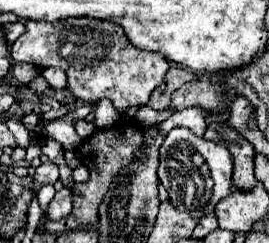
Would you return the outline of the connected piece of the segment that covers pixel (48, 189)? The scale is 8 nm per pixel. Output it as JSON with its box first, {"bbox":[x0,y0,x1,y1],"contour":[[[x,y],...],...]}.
{"bbox":[38,184,56,226],"contour":[[[51,184],[44,185],[38,193],[38,201],[43,210],[43,216],[39,222],[39,226],[46,221],[47,205],[50,203],[55,193],[56,190]]]}

